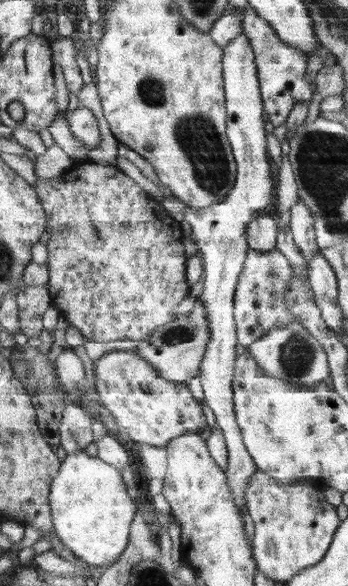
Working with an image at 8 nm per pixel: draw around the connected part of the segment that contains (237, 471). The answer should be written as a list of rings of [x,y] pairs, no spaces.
[[[244,29],[240,38],[230,42],[223,50],[222,65],[228,113],[227,133],[237,161],[237,181],[229,196],[221,203],[202,208],[188,206],[184,209],[184,220],[192,230],[188,237],[194,241],[202,260],[205,278],[203,292],[199,297],[205,303],[211,327],[211,342],[207,346],[199,379],[204,389],[205,403],[215,414],[218,427],[225,433],[224,437],[229,449],[229,468],[226,471],[234,501],[240,509],[242,505],[247,505],[246,492],[252,476],[259,469],[245,444],[235,410],[233,379],[239,343],[235,322],[235,291],[240,274],[245,268],[248,250],[251,248],[247,236],[248,224],[258,215],[264,214],[262,209],[268,209],[276,201],[276,189],[268,154],[270,148],[266,145],[264,101],[257,62],[254,49]]]

